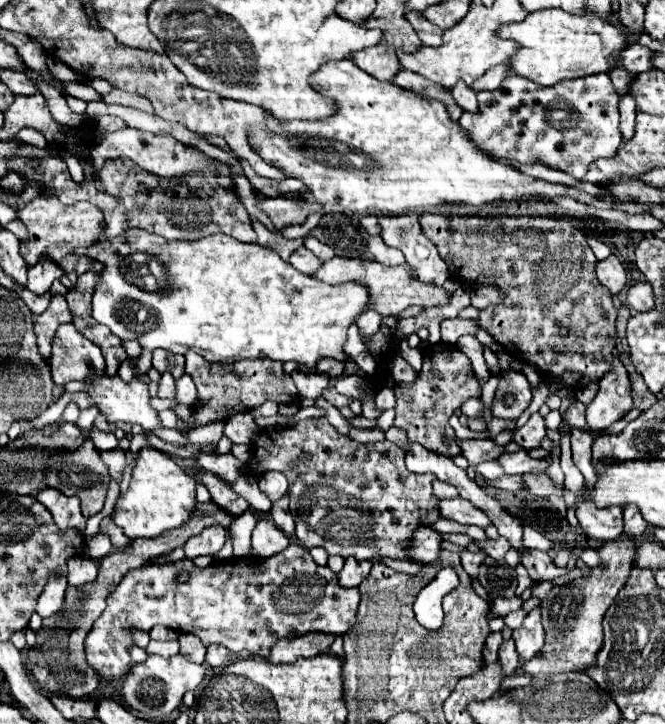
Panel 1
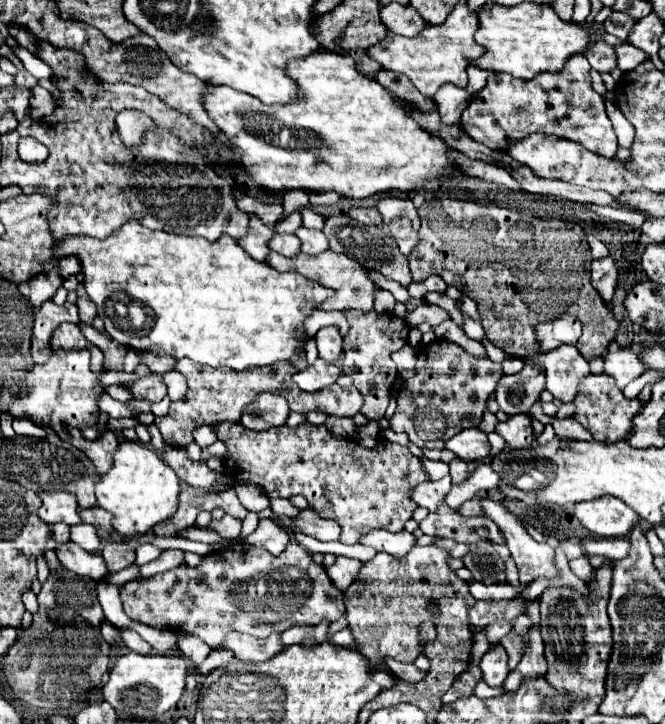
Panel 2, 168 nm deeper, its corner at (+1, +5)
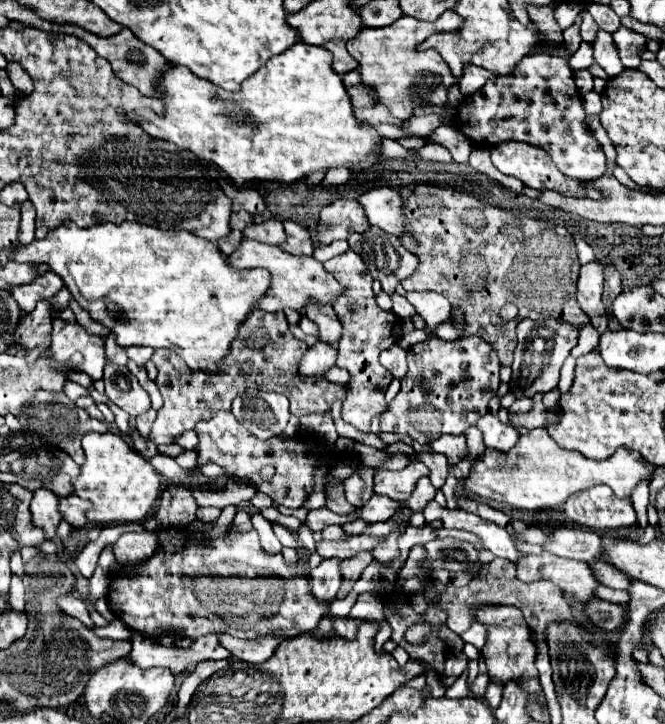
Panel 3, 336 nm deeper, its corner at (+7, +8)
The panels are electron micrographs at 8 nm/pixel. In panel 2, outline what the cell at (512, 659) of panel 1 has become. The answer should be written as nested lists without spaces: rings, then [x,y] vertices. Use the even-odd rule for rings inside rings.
[[[495,646],[489,648],[489,652],[481,658],[479,668],[483,672],[483,680],[491,686],[491,688],[499,688],[503,686],[509,668],[507,668],[507,652],[503,646]]]

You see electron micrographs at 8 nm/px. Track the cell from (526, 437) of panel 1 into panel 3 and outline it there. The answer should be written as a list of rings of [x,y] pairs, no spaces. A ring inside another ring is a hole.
[[[487,413],[479,419],[477,427],[483,433],[483,441],[487,447],[497,449],[497,451],[509,451],[517,441],[519,441],[519,433],[515,431],[513,425],[509,423],[501,423],[495,415]]]

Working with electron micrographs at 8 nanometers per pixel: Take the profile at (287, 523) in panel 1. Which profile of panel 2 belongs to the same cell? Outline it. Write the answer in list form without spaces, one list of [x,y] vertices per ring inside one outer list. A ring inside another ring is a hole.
[[[301,510],[301,514],[297,518],[285,518],[281,516],[279,518],[281,524],[285,528],[299,528],[303,534],[307,536],[313,536],[321,542],[331,542],[331,540],[339,540],[339,534],[341,534],[341,528],[335,520],[325,520],[321,518],[317,512],[313,510]]]

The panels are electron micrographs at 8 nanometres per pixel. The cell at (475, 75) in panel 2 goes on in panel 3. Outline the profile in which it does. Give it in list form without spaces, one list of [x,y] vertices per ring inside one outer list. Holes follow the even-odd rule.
[[[467,65],[463,67],[463,75],[459,77],[459,91],[467,97],[475,91],[479,91],[487,79],[493,79],[495,75],[491,75],[487,69],[479,69],[475,65]]]

